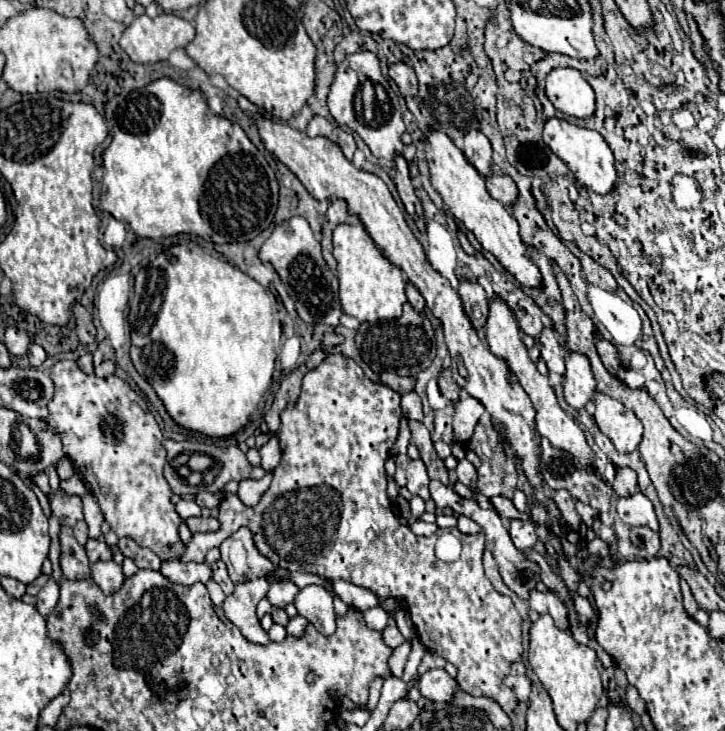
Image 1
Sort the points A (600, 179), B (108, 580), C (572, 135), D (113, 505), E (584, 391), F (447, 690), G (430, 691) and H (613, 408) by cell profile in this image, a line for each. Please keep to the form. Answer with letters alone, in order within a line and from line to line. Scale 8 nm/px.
A C
B
D
E
F G
H

